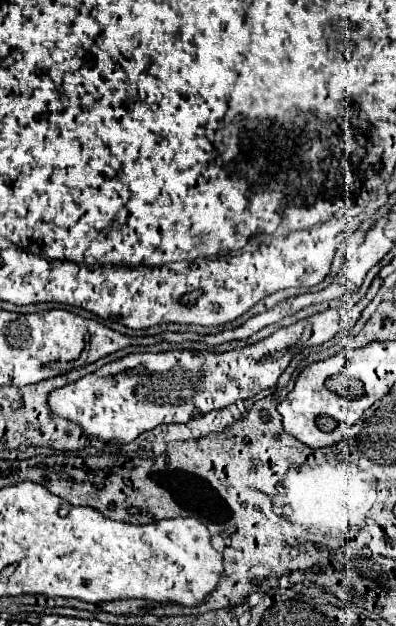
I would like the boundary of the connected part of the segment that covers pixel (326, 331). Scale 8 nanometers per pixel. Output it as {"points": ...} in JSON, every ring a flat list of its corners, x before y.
{"points":[[373,281,367,295,349,311,339,309,327,309,323,313,311,315,307,319,301,319,289,327,281,327,267,339,253,343,245,349,235,349,227,353,209,353,209,351,165,351,165,353,131,353,119,361,107,363,101,369,97,369,91,375,85,375,83,379,77,379,75,383,69,383,61,389,51,391,49,405,51,415,59,415,63,419,69,419,71,423,77,423,85,437,95,437,103,441,115,441,115,443,131,443,141,433,155,429,163,423,187,423,191,417,199,413,207,413,211,409,223,409,227,405,237,403,239,399,249,399,263,389,275,387,279,375,287,369,289,361,305,347,323,345,337,333,353,327,361,315,361,311,371,303,371,299,377,295,379,283]]}

